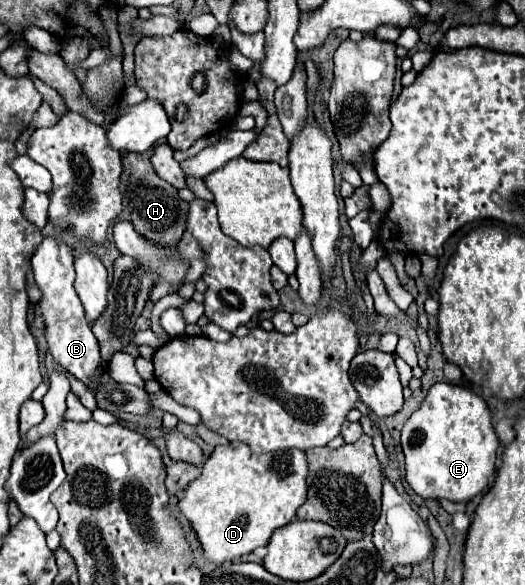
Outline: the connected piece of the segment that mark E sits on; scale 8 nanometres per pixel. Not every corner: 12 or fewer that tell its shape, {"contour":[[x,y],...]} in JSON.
{"contour":[[437,382],[401,430],[421,498],[469,502],[501,444],[491,410]]}

